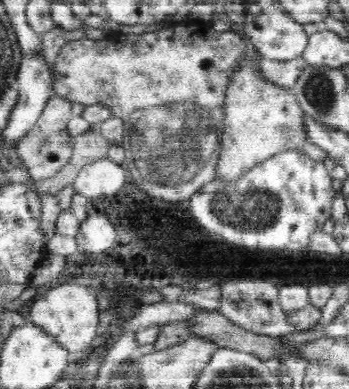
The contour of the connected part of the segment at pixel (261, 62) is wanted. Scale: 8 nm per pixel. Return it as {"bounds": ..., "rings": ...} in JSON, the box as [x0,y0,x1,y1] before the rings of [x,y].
{"bounds":[257,53,309,88],"rings":[[[259,53],[257,65],[258,71],[261,71],[262,76],[268,79],[270,83],[292,88],[296,83],[296,77],[300,75],[300,71],[306,69],[306,65],[309,63],[302,56],[290,61],[272,61]]]}

